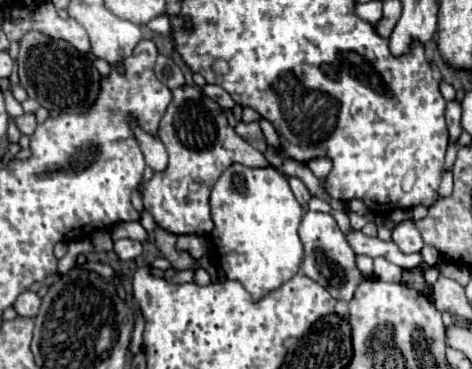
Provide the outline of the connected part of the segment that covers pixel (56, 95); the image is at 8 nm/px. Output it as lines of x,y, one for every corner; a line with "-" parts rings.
29,31
19,41
19,79
27,93
33,89
35,99
41,107
55,113
85,113
91,109
93,101
101,91
101,75
93,65
95,57
91,53
79,53
67,41
57,41
45,33

